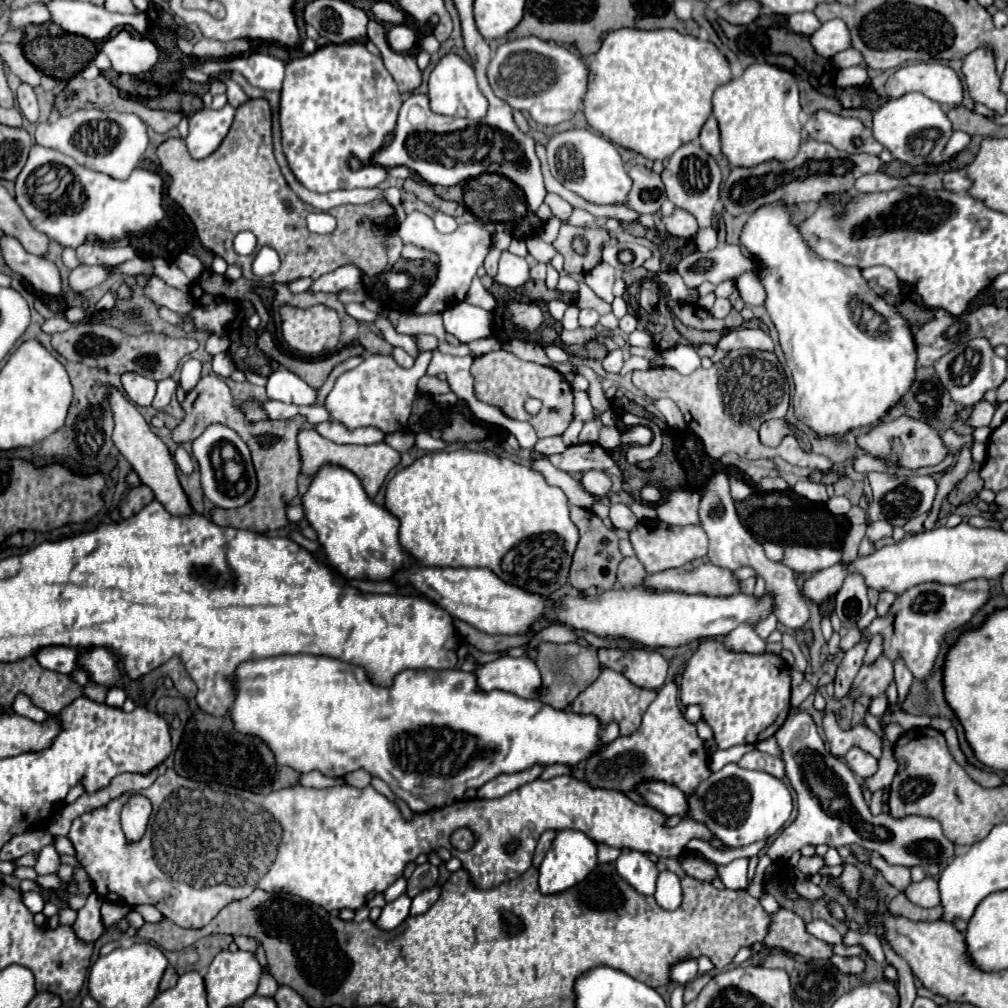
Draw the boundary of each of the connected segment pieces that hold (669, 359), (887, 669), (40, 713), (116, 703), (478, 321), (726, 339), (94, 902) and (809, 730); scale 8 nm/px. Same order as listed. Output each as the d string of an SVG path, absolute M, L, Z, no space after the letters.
M678 345L674 349L668 349L662 353L666 359L666 367L676 369L682 375L688 375L700 367L700 355L692 345Z
M880 655L872 665L862 665L854 683L852 683L852 697L864 693L868 697L878 697L886 691L888 683L894 679L892 661L886 655Z
M20 693L16 699L14 699L14 705L12 705L12 709L14 709L16 713L24 715L24 717L30 717L30 719L34 719L34 721L44 721L44 719L48 717L48 713L46 713L44 709L36 707L36 705L32 703L32 699L30 699L30 697L26 697L26 695L22 695L22 693Z
M108 687L106 691L106 703L112 707L122 707L122 703L126 701L126 693L118 687Z
M460 301L444 311L442 321L446 333L454 335L460 343L470 343L492 335L492 313L468 301Z
M732 329L726 331L722 335L722 339L718 341L716 349L722 349L724 353L734 351L734 349L764 349L764 351L772 351L774 343L770 339L768 333L764 333L762 329Z
M92 893L88 895L88 903L78 911L72 929L84 941L96 941L104 933L104 925L100 921L100 897L92 897Z
M794 713L774 735L782 749L782 761L786 765L786 775L796 791L796 819L784 827L772 845L768 847L768 857L772 861L786 861L794 851L800 851L804 845L828 845L828 847L846 847L860 845L868 851L878 853L890 865L914 867L914 865L948 865L956 857L956 845L946 839L940 829L940 823L924 817L904 817L894 819L888 813L874 817L862 797L860 781L848 769L842 759L836 759L826 749L820 739L816 725L810 715Z

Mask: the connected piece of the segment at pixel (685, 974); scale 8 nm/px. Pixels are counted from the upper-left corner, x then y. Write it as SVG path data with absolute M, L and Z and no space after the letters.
M686 959L676 963L676 967L672 967L672 981L676 981L678 985L686 985L690 981L694 981L698 977L698 967L694 959Z

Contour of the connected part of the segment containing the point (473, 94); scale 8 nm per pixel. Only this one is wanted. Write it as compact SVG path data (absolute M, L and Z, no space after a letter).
M448 53L444 55L436 67L432 69L428 77L428 99L430 99L430 109L440 115L450 115L450 117L466 117L466 119L482 119L488 111L488 99L482 95L474 67L466 63L460 55Z

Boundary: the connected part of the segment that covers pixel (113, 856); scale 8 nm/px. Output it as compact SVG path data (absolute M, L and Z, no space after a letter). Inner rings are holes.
M168 769L154 781L152 787L140 791L140 795L148 797L152 803L148 829L140 843L128 845L120 829L120 811L128 795L122 795L108 805L74 819L68 837L76 847L76 859L84 865L90 881L94 883L94 891L104 901L126 903L130 907L150 903L178 927L204 927L212 921L212 917L218 915L222 907L248 897L256 889L264 889L268 893L284 891L298 895L326 911L356 911L364 907L376 893L384 893L398 877L402 877L406 863L414 861L420 853L430 853L438 847L446 847L454 853L454 857L462 861L462 867L468 871L476 889L492 889L504 881L516 879L532 865L532 841L536 849L536 843L546 829L574 829L586 833L596 843L642 853L652 851L658 857L680 857L682 853L686 855L686 843L692 837L712 841L712 847L720 847L710 829L694 819L682 819L676 827L664 829L664 815L656 809L638 805L628 795L620 795L618 791L590 789L584 781L570 775L560 775L548 781L536 779L498 799L462 799L442 809L416 813L412 821L404 821L396 805L380 795L374 787L356 789L342 785L330 789L312 789L296 785L288 791L258 795L252 791L222 787L218 783L196 783ZM458 827L470 827L474 831L476 845L470 851L458 851L450 845L450 835ZM510 843L516 843L512 851L508 851Z

